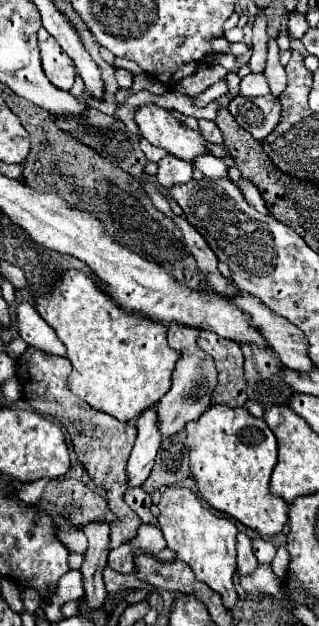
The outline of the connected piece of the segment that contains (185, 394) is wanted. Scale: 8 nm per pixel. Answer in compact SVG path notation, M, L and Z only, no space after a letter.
M171 324L167 328L167 334L169 334L169 346L173 350L179 350L181 358L177 360L177 368L173 372L169 392L157 402L159 430L161 430L163 436L177 434L185 428L187 422L197 420L211 406L211 392L213 392L213 386L217 384L217 372L215 372L213 360L203 350L197 350L195 340L197 340L199 330L189 330L187 326Z

